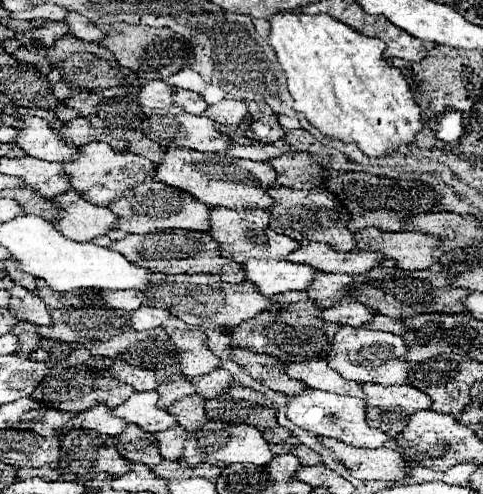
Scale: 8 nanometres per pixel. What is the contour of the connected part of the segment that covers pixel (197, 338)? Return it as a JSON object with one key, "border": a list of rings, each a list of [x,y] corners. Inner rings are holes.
{"border":[[[175,331],[169,335],[177,355],[177,371],[183,377],[205,375],[219,367],[219,359],[205,347],[207,337],[203,331]]]}

